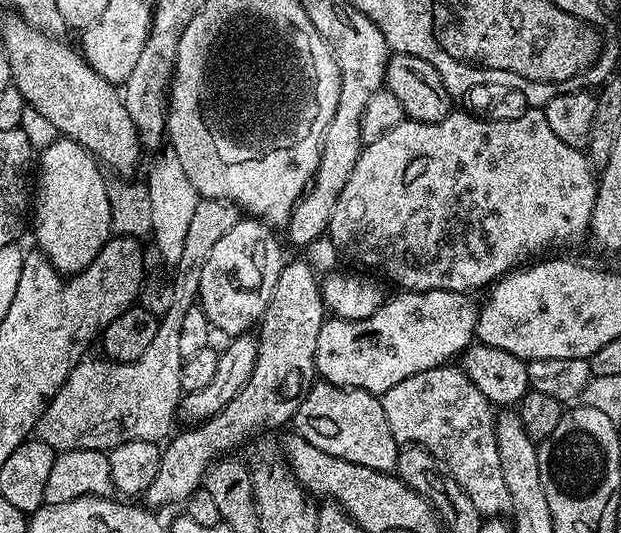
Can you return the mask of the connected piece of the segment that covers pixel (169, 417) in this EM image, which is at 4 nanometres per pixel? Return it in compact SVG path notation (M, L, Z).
M211 199L200 201L190 224L184 255L176 269L178 273L172 281L176 288L174 307L160 318L158 335L154 335L154 343L150 343L146 355L137 361L123 363L107 359L77 361L38 419L34 433L39 440L57 451L110 451L127 441L160 443L173 432L172 420L178 417L182 367L186 360L182 351L182 319L186 319L186 311L197 304L202 270L215 244L237 225L241 217L239 208L231 202Z

